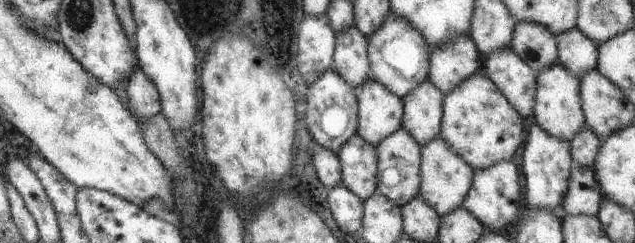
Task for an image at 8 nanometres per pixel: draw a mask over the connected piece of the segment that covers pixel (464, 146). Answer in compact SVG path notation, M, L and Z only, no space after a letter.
M473 73L465 81L453 87L451 93L443 95L443 119L441 119L440 137L457 153L472 171L477 169L487 169L497 165L499 161L511 161L518 149L522 148L524 141L523 131L525 131L524 119L513 109L513 105L505 99L505 95L499 91L497 85L489 77Z

